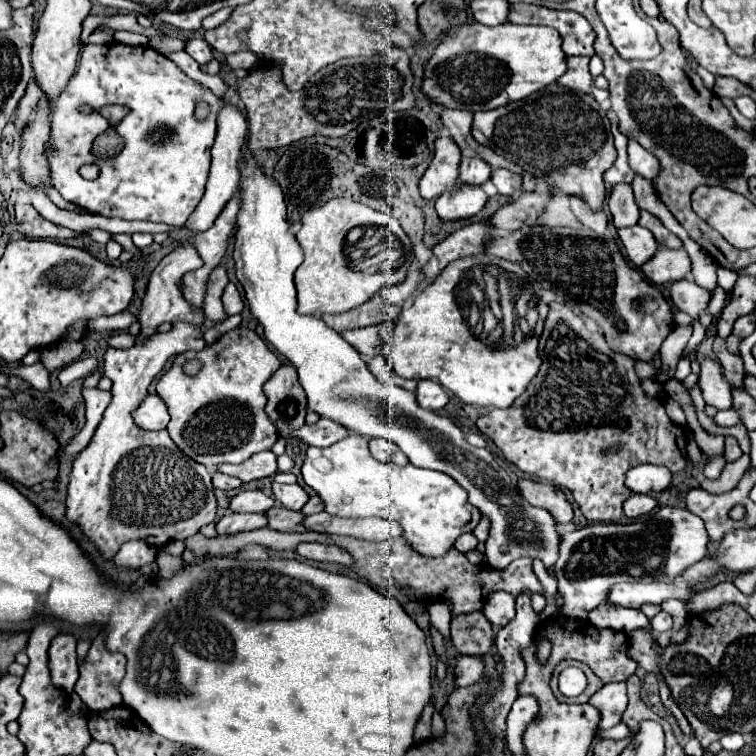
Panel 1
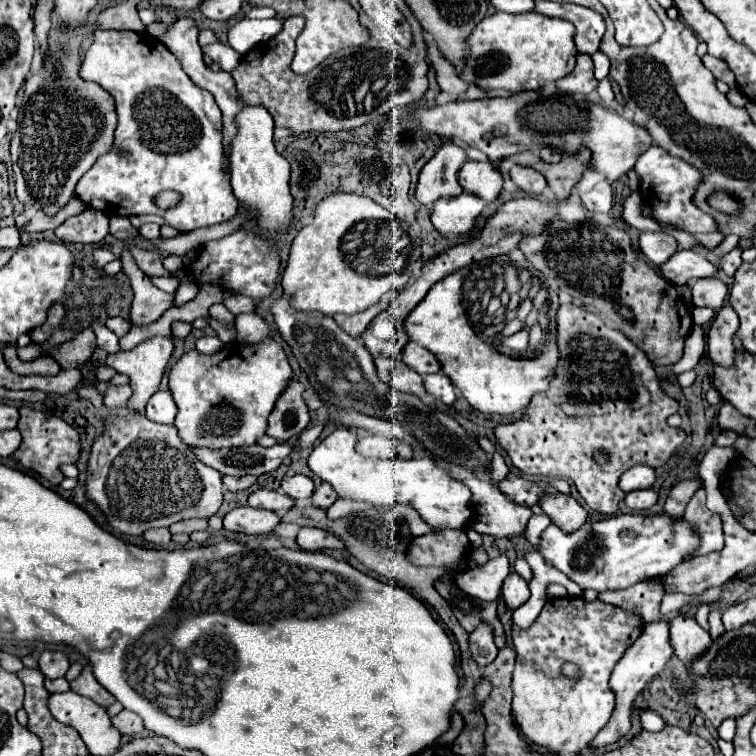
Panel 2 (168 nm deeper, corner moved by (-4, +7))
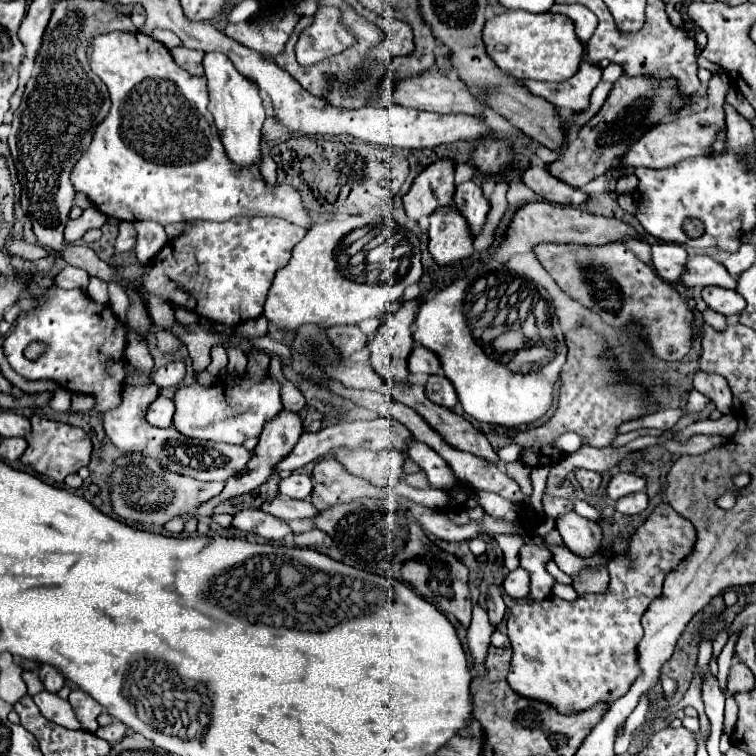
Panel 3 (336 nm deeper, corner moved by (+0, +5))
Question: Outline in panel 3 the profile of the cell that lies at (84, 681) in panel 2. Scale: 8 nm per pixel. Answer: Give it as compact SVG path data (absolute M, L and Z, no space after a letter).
M72 690L70 704L72 704L74 712L76 712L76 718L78 718L80 726L82 726L82 730L96 732L96 728L98 728L96 718L102 712L102 706L96 700L88 698L88 694L82 692L82 690Z

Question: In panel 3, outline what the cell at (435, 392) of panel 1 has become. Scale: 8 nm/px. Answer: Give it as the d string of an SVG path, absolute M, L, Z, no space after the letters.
M438 374L438 376L430 376L428 378L428 384L426 384L426 396L438 404L438 406L444 406L444 408L454 408L458 404L458 396L456 396L456 390L452 386L452 382Z

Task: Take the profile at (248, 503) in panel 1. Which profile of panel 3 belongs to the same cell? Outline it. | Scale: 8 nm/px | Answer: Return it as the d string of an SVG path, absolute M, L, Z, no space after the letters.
M274 498L266 500L262 506L264 512L280 518L280 520L298 520L298 518L314 518L320 510L308 502L308 500L286 500L286 498Z

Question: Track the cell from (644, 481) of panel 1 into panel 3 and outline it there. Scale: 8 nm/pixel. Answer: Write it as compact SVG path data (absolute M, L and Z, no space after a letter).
M618 472L618 474L610 476L610 480L606 484L606 498L608 500L618 500L626 494L644 490L644 486L646 486L644 478L632 474L632 472Z

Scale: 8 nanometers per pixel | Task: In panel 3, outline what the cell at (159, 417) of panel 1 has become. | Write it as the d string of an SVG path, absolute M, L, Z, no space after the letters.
M158 396L150 408L148 408L148 414L146 414L146 420L152 424L152 426L158 426L158 428L168 428L172 424L172 416L174 416L174 402L164 398L164 396Z

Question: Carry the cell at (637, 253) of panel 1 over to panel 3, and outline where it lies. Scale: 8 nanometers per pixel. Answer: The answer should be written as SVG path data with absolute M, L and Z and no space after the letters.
M654 244L652 246L652 264L658 276L662 276L668 282L674 282L674 284L680 282L686 260L688 260L688 252L678 244Z

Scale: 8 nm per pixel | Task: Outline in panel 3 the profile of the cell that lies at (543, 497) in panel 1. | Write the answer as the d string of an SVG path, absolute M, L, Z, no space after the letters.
M568 512L556 520L558 532L564 538L564 544L574 554L596 554L602 550L602 528L588 518L578 516L576 512Z

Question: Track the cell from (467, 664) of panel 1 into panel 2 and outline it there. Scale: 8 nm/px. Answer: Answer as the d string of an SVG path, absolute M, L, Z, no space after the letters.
M480 624L468 638L470 652L478 668L486 668L498 654L498 648L494 646L494 636L492 636L492 626Z

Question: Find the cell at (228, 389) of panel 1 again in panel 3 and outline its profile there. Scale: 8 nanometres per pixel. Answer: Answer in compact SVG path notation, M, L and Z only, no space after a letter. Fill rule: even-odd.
M248 376L224 378L222 384L216 384L212 388L204 388L200 384L182 386L174 396L174 404L176 404L176 414L174 414L176 430L180 430L184 436L190 438L226 442L226 444L242 444L248 438L258 438L264 424L276 418L282 410L280 384L274 378L266 378L262 384L258 384ZM238 390L244 390L244 394L248 396L238 398L236 402L230 400L230 394Z

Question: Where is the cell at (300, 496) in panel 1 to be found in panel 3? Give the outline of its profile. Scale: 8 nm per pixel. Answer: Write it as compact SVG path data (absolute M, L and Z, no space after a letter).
M294 472L286 480L280 482L280 494L288 498L298 498L298 496L310 496L312 494L312 482L306 474Z

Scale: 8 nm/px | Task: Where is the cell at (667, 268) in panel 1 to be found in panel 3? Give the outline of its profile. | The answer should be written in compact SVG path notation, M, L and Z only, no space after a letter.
M690 256L686 262L686 272L682 276L682 284L688 288L706 288L706 286L722 286L736 288L736 278L718 264L710 256Z

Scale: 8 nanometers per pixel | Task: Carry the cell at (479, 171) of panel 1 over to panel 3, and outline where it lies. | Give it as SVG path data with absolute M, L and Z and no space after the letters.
M472 180L456 186L454 208L466 218L472 236L478 236L484 222L486 222L486 214L490 210L490 204L484 198L482 190Z

